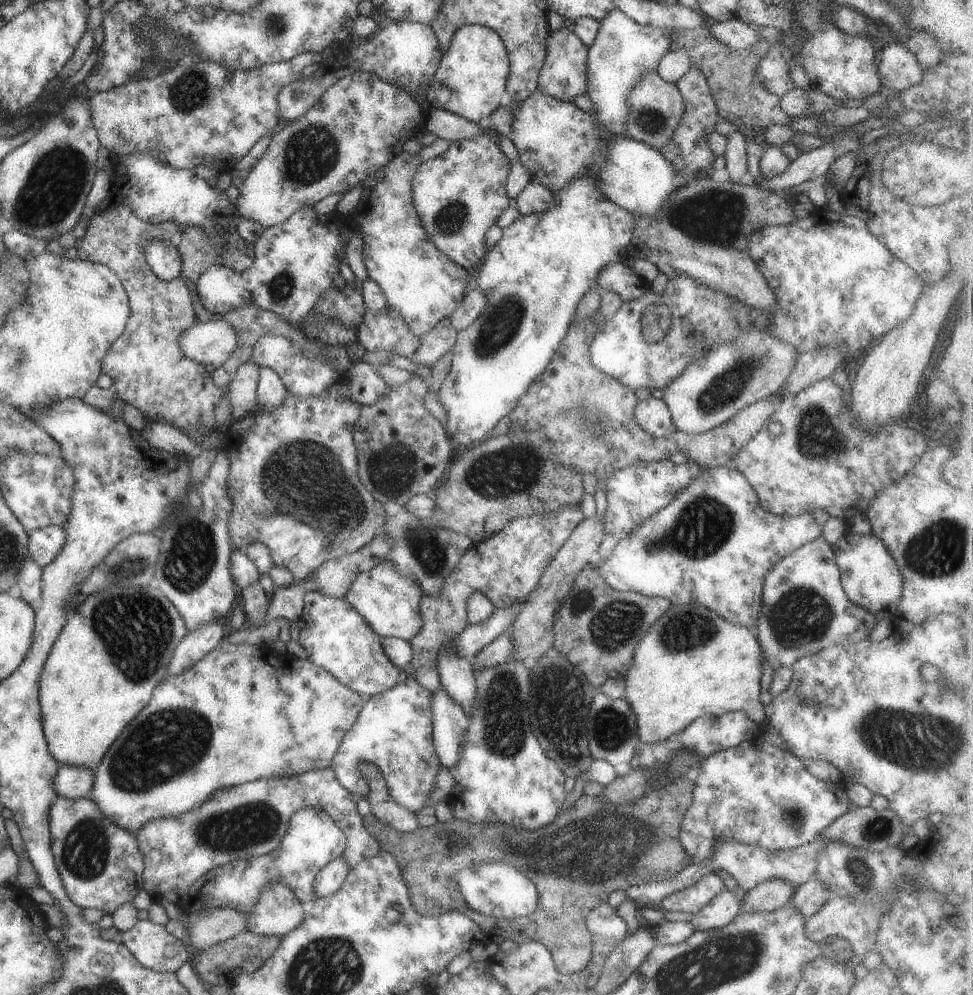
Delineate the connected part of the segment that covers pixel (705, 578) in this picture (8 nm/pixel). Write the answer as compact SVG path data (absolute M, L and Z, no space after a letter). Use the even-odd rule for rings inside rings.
M706 467L669 504L636 525L604 560L594 556L590 565L615 590L705 606L721 620L753 629L763 576L778 560L819 537L821 529L812 513L776 515L763 510L737 469ZM687 590L691 600L687 600Z

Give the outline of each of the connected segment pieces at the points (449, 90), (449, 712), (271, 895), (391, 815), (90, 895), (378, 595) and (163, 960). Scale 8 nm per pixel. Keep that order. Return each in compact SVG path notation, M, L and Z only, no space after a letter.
M483 25L460 26L448 40L425 92L428 108L441 109L479 123L503 102L508 75L506 48L496 32Z
M441 686L430 695L430 709L434 753L440 766L449 770L459 758L469 716Z
M270 883L259 893L257 904L245 913L247 930L277 938L285 936L305 916L300 903L284 884Z
M363 764L361 772L369 788L365 796L370 806L369 813L380 823L391 827L393 831L404 833L415 831L420 826L415 813L392 802L378 768L375 765Z
M89 795L75 800L57 797L48 810L48 831L55 870L61 879L67 898L70 898L75 906L80 909L98 908L109 915L118 906L130 903L133 896L142 889L144 864L134 833L119 828L104 817Z
M385 558L369 570L357 574L343 597L375 634L408 642L414 638L423 624L422 616L419 614L421 596L419 585L410 576L403 576L393 563Z
M149 919L118 932L116 939L141 966L155 972L174 973L182 964L191 962L192 953L185 944Z

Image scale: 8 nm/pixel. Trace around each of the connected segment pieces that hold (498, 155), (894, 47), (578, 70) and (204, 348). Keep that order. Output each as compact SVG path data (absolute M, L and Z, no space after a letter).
M482 128L479 135L451 141L444 153L419 163L410 182L413 206L428 239L441 254L465 270L481 264L489 249L483 243L483 235L508 207L509 200L503 184L505 184L510 160L499 150L496 136L490 129Z
M900 42L885 45L880 51L876 62L880 86L899 92L921 80L922 66Z
M564 26L559 30L549 32L536 91L567 102L571 101L574 96L585 93L587 51L587 47L577 38L577 35L568 31Z
M195 321L179 337L178 345L188 359L222 366L236 347L236 334L225 321Z

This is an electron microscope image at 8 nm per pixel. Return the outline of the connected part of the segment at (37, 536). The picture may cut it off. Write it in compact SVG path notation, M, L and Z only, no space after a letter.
M45 525L28 532L27 548L29 558L42 569L55 558L64 539L64 526Z

